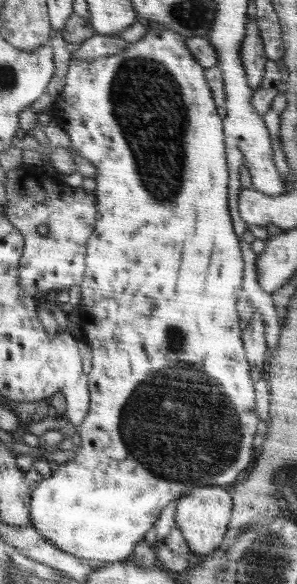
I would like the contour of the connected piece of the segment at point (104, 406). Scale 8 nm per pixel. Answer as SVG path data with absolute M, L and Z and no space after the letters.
M148 24L147 33L128 45L123 53L102 57L97 61L72 55L65 89L54 103L54 120L71 138L72 148L81 157L95 164L97 187L93 191L100 202L100 222L96 222L96 234L88 242L88 278L80 284L80 336L92 349L92 368L88 373L91 388L91 412L76 429L81 445L75 447L75 458L60 466L51 477L35 485L31 509L34 526L48 540L62 550L88 560L93 566L104 567L130 557L135 546L155 526L162 510L180 497L202 486L234 484L240 470L252 462L252 442L256 434L258 414L254 412L254 386L250 380L250 365L244 350L242 330L238 324L236 305L242 288L244 260L238 246L238 238L228 214L228 164L224 152L222 118L216 114L216 103L206 69L187 48L187 43L175 30L164 25Z

